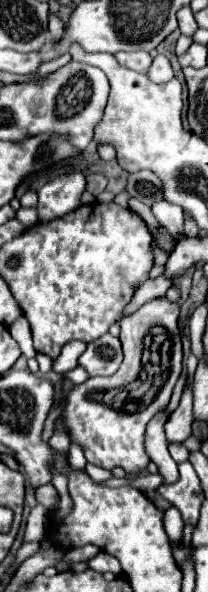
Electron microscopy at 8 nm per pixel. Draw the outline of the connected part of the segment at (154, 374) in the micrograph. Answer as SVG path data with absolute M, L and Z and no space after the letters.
M166 296L154 298L146 302L142 308L138 308L134 314L124 316L120 320L120 342L124 350L124 362L118 368L114 376L106 378L88 378L86 382L74 386L66 396L66 406L60 414L60 420L64 422L70 442L82 446L84 456L90 464L112 470L116 466L124 468L126 474L140 474L150 458L144 450L144 432L148 420L162 408L162 404L170 402L172 388L182 372L182 340L178 330L178 316L180 316L180 304L166 300Z

